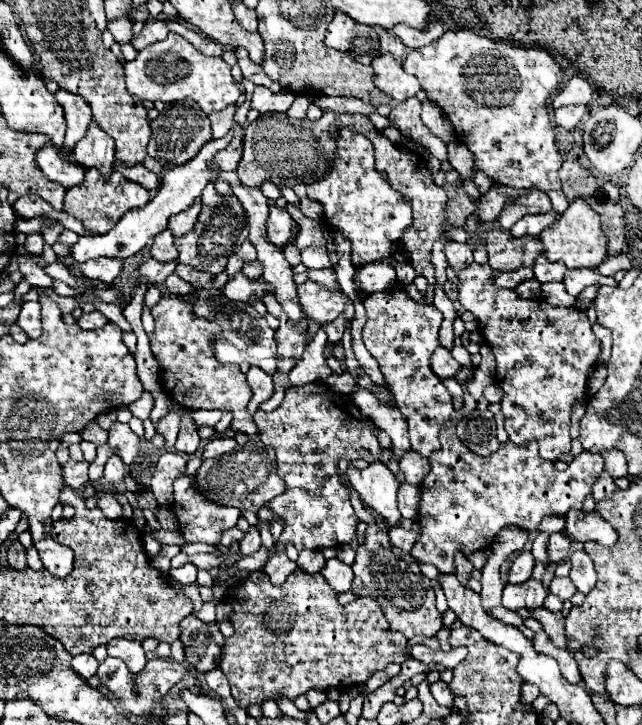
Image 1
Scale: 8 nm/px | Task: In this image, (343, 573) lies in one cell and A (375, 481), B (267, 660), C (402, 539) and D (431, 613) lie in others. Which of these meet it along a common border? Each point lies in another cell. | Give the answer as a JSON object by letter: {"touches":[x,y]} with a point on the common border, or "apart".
{"A":"apart","B":{"touches":[327,582]},"C":"apart","D":{"touches":[353,577]}}

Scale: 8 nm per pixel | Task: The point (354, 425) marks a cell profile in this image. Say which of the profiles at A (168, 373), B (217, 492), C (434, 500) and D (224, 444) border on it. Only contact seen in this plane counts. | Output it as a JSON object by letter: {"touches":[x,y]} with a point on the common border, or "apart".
{"A":{"touches":[255,424]},"B":{"touches":[275,466]},"C":"apart","D":"apart"}

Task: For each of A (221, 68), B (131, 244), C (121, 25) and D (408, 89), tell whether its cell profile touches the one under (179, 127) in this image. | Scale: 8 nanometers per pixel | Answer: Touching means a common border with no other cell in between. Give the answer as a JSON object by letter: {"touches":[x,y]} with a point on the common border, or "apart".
{"A":{"touches":[193,100]},"B":{"touches":[190,158]},"C":"apart","D":"apart"}

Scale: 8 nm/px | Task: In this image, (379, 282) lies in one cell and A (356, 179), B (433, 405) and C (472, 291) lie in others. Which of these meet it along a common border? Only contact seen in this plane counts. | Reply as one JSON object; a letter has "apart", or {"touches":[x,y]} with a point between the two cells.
{"A":{"touches":[369,262]},"B":{"touches":[379,291]},"C":"apart"}

